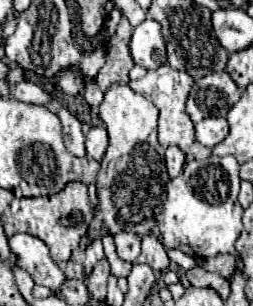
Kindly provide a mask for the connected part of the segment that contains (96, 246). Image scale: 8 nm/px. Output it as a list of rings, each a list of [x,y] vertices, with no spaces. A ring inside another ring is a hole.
[[[97,237],[87,245],[87,259],[85,259],[85,275],[89,275],[89,269],[93,269],[93,265],[103,259],[103,241]]]

